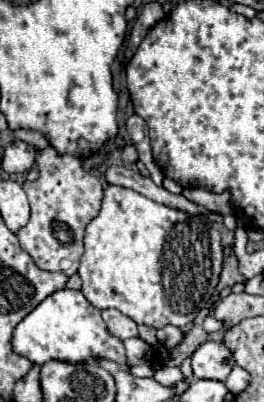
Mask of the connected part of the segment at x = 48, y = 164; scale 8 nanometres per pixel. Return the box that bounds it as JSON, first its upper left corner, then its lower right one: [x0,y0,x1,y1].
[17,146,103,274]

